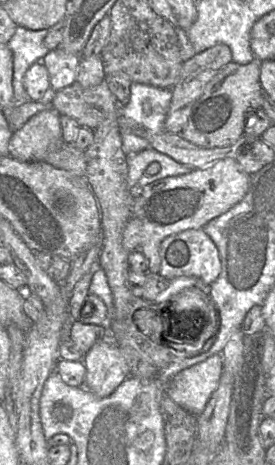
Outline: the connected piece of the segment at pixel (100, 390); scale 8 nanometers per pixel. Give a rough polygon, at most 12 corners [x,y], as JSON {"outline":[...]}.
{"outline":[[110,338],[84,355],[84,387],[111,395],[130,375]]}

